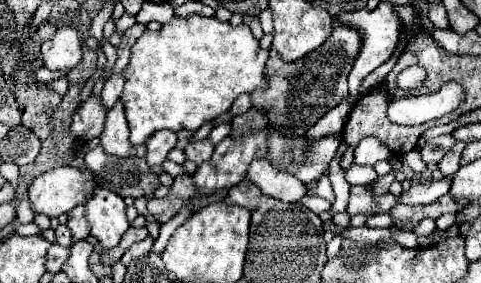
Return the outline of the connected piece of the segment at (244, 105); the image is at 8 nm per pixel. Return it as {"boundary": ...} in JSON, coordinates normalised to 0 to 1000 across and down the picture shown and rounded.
{"boundary":[[[503,336],[495,343],[495,357],[486,357],[486,371],[478,378],[478,413],[491,413],[491,406],[503,406],[520,385],[520,336]]]}

